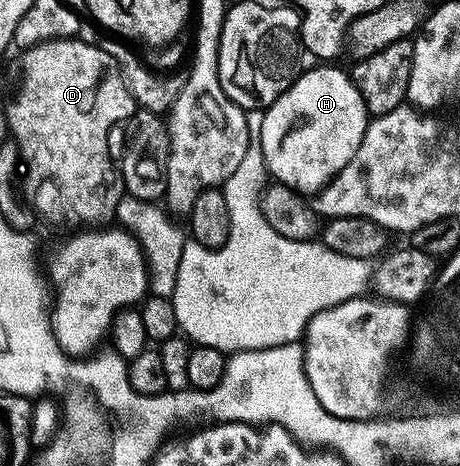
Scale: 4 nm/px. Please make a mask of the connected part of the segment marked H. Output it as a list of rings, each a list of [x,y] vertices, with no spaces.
[[[318,67],[306,74],[295,76],[294,81],[262,113],[260,135],[256,138],[262,145],[266,160],[266,172],[275,182],[287,185],[303,195],[317,195],[326,188],[329,181],[348,164],[352,155],[364,139],[368,114],[360,91],[356,91],[349,72],[341,73],[334,67]]]

